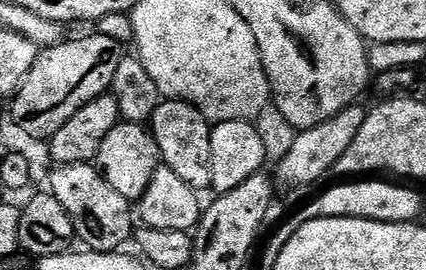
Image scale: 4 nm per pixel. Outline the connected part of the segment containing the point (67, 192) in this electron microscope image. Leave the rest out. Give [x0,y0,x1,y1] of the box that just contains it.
[48,162,135,252]

